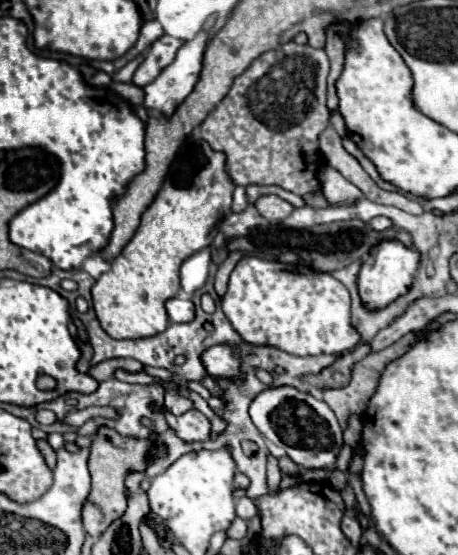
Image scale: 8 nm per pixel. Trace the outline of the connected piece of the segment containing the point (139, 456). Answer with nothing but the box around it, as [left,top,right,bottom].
[82,426,150,538]

